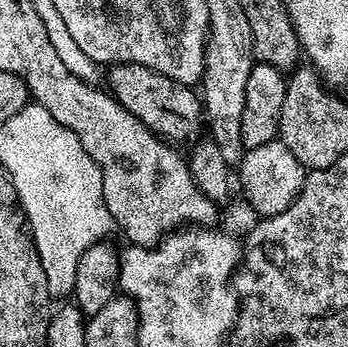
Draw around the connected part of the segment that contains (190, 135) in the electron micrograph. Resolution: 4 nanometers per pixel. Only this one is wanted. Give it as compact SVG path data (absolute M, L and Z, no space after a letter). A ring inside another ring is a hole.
M111 65L107 73L113 98L161 140L181 147L184 141L193 143L202 136L203 102L190 86L142 65Z

